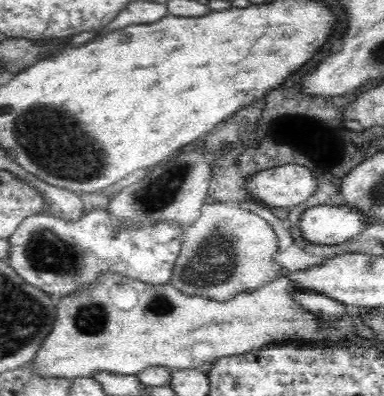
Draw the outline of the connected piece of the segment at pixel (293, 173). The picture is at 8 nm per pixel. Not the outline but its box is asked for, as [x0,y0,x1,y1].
[245,164,319,208]

